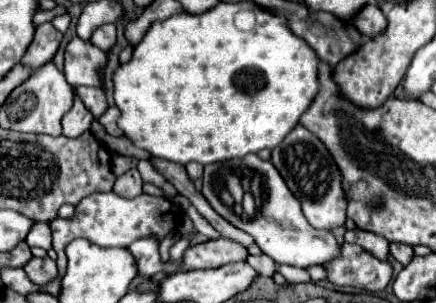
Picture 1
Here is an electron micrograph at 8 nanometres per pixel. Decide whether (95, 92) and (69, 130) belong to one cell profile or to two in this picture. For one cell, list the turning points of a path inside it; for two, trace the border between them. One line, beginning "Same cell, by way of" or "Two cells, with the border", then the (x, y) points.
Two cells, with the border (75, 97), (80, 98), (80, 101), (84, 103), (86, 109), (88, 109), (88, 111), (92, 113), (92, 115), (95, 117), (95, 120)

